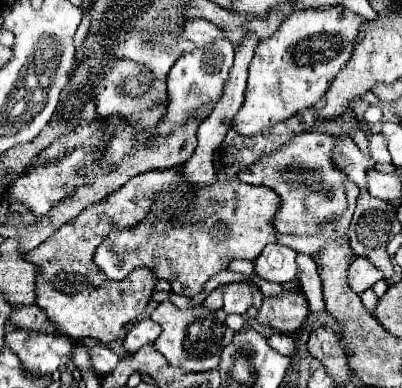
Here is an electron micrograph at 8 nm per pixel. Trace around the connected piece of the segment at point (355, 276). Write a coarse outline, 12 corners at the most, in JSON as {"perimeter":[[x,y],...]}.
{"perimeter":[[353,258],[347,284],[365,292],[383,272],[367,258]]}

